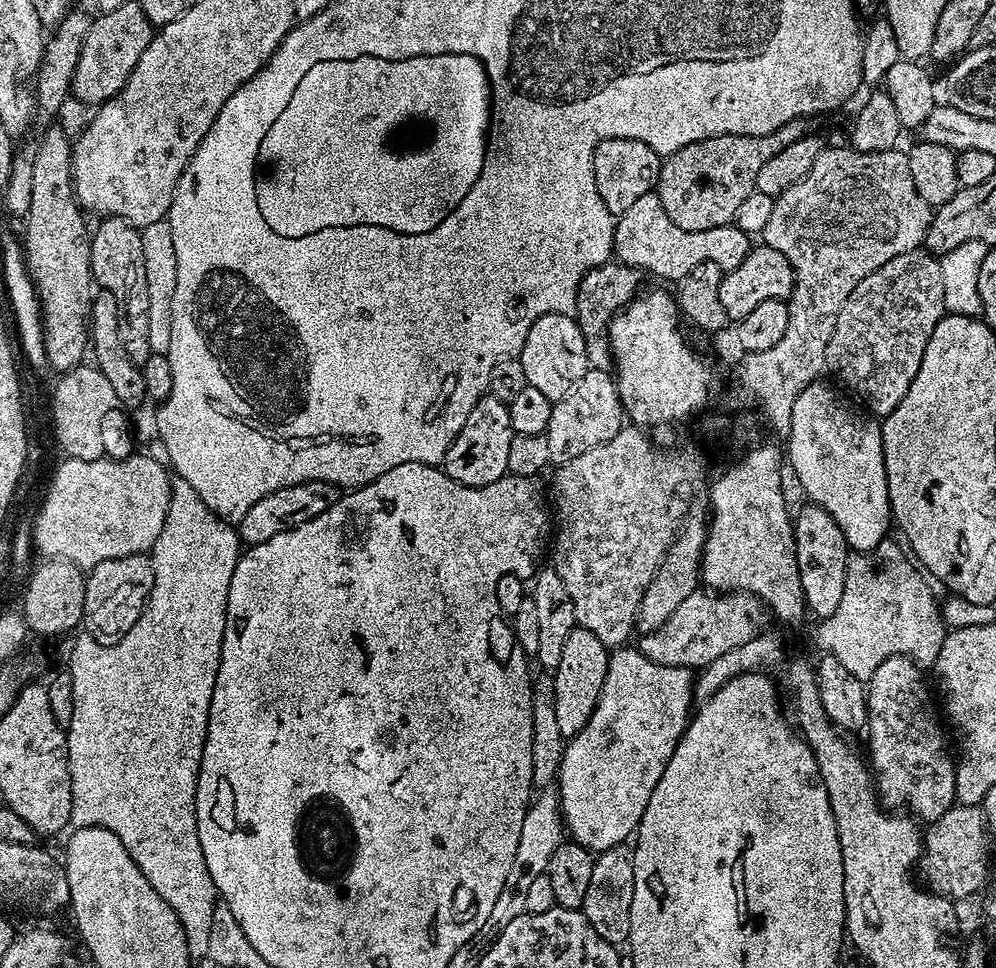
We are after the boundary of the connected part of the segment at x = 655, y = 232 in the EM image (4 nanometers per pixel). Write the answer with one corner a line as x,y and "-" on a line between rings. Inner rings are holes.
653,190
642,194
642,198
618,217
612,251
621,264
640,268
645,274
653,272
664,280
679,282
694,270
694,266
702,266
702,262
718,262
724,273
734,271
754,247
753,241
748,240
751,240
749,233
737,228
735,223
718,226
714,230
682,230
682,226
674,226
674,222
670,222
670,214
666,214
662,206
659,191

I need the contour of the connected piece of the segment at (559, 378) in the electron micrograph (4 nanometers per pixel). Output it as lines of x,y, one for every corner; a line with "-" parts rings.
542,314
542,318
530,326
530,334
526,334
526,342
518,358
522,362
522,370
526,370
528,384
554,402
561,400
589,369
582,331
575,319
566,314

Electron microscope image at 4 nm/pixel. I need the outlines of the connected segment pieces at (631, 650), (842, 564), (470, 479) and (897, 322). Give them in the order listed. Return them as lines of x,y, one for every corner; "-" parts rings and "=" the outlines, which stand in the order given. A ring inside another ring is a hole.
621,646
609,651
606,678
594,714
590,714
590,722
563,745
560,754
558,812
567,835
572,835
569,837
575,843
599,854
625,843
635,833
646,810
646,802
650,802
650,794
654,794
654,786
658,786
658,778
662,778
662,770
666,770
666,762
672,760
674,750
688,728
693,708
693,669
654,662
636,646
=
805,503
805,507
795,515
793,528
798,554
799,577
807,609
817,615
817,619
832,616
842,602
845,590
846,570
850,559
850,549
841,527
834,518
818,505
=
485,394
480,397
474,410
466,414
466,422
462,422
462,430
458,430
452,445
448,448
448,453
443,458
442,470
456,483
471,488
498,482
508,472
510,442
513,435
508,406
498,398
=
915,250
898,254
884,266
874,270
864,278
853,293
846,299
834,326
830,342
826,346
826,364
832,372
845,384
843,387
873,417
888,416
906,398
906,390
910,390
910,382
914,382
914,374
918,374
918,366
922,366
922,354
926,354
926,342
934,334
934,326
946,314
944,307
944,290
942,288
942,266
939,259
927,250

